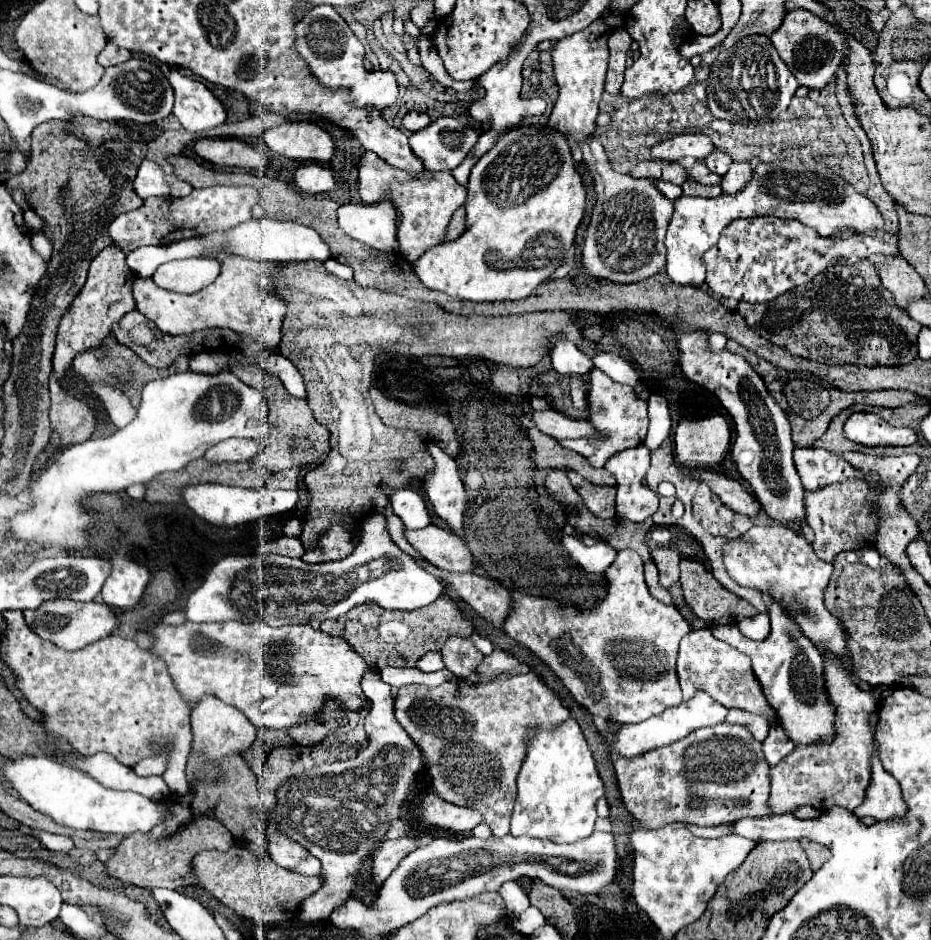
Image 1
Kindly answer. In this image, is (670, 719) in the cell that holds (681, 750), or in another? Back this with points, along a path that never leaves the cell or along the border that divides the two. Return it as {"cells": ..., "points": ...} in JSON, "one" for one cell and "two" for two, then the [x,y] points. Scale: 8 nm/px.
{"cells":"two","points":[[641,755],[658,749],[658,747],[665,747],[676,741],[681,741],[690,733],[696,731],[696,729],[714,725]]}

